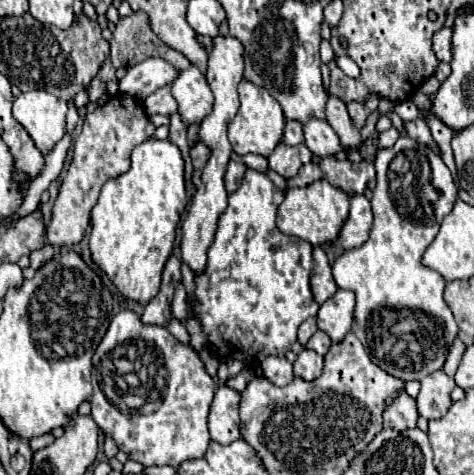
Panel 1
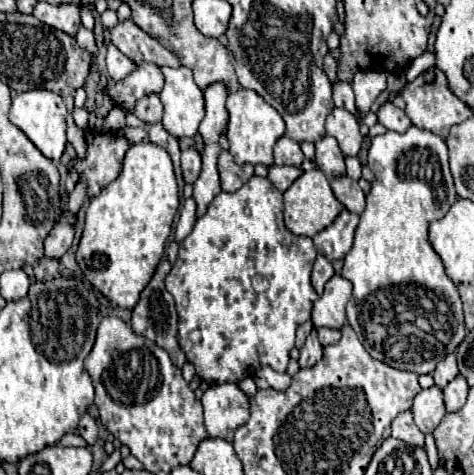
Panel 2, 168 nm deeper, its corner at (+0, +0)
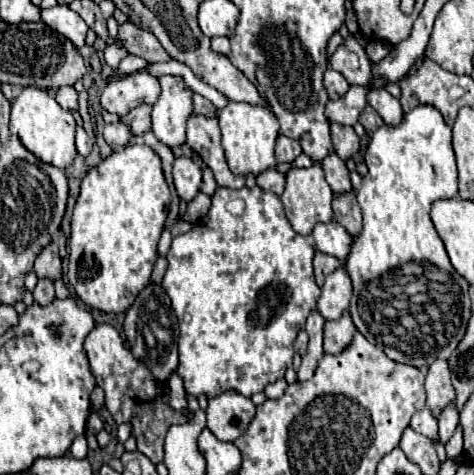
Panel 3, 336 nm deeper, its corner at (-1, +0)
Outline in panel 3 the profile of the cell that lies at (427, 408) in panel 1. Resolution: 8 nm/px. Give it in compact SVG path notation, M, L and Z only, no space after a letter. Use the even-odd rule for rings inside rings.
M425 406L421 410L417 410L411 418L411 424L409 424L415 432L427 436L431 442L439 442L439 436L437 436L437 418L433 416L433 412Z

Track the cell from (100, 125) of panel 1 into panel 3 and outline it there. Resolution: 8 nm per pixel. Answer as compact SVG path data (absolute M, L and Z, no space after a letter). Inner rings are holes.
M55 242L45 246L41 250L41 256L37 256L35 274L39 278L49 278L49 280L61 278L61 258L59 258L59 250L57 250Z

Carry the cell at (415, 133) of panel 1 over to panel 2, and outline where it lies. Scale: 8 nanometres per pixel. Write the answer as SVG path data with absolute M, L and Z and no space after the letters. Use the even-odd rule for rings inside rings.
M390 100L378 108L376 116L378 116L378 122L382 122L388 130L394 130L394 132L404 132L412 124L410 118L404 114L404 110L396 108Z

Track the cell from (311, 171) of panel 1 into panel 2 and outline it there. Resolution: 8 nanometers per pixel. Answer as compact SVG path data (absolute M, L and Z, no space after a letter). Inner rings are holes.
M272 164L268 168L268 180L280 190L280 192L286 192L286 188L302 174L300 168L296 166L276 166Z

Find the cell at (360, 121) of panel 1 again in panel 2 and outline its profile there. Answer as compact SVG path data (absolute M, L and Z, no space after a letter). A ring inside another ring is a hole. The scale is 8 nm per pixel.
M344 80L334 82L334 86L332 86L332 96L334 96L334 106L336 106L336 108L346 108L348 112L354 112L354 110L356 110L352 86L350 86L350 84L344 84Z

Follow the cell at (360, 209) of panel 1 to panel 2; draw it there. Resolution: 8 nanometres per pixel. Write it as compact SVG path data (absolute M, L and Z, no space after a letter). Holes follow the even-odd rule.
M342 210L328 228L324 228L322 232L318 232L314 236L314 246L316 246L318 254L326 256L330 262L342 260L352 248L354 230L358 226L358 220L360 218L356 214Z

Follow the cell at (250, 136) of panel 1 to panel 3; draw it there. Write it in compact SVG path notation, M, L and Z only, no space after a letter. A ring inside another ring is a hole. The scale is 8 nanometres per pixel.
M229 102L219 112L219 126L221 126L221 134L223 134L221 144L225 150L225 158L227 158L227 164L233 174L247 176L249 172L253 172L257 176L257 174L265 172L267 168L277 166L273 148L275 148L275 140L279 136L279 124L277 124L277 118L273 116L273 112L269 112L269 108L265 108L261 104Z

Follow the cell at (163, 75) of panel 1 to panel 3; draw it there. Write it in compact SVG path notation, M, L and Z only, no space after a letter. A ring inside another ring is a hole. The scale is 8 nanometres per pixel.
M139 72L109 82L101 94L101 106L111 114L125 116L139 104L153 104L159 94L159 80L147 72Z

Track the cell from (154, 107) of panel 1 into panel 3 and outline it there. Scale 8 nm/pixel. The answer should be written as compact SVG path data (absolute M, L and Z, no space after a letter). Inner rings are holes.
M141 104L141 106L133 108L133 112L125 114L121 120L131 126L133 134L143 134L143 132L147 132L151 128L151 106Z

